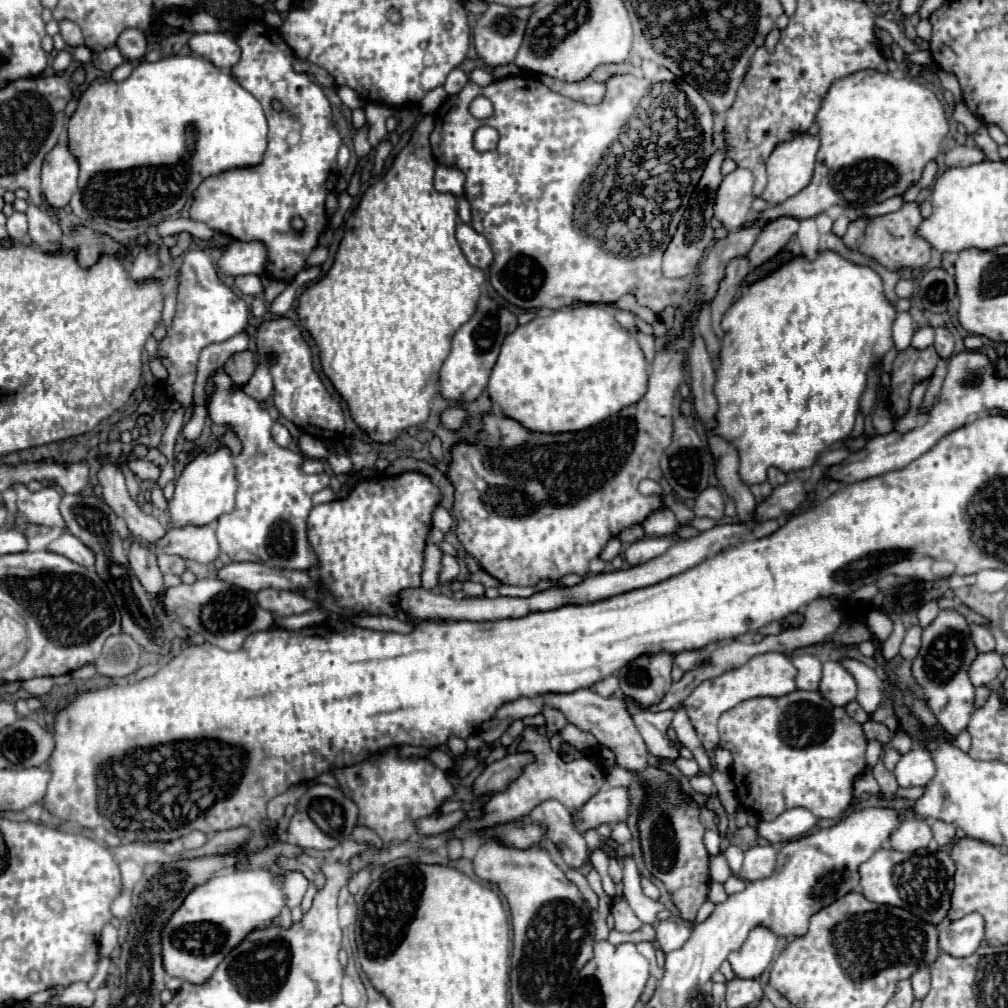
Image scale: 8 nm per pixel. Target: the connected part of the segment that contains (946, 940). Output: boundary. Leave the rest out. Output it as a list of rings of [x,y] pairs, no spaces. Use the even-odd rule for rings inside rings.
[[[968,913],[962,919],[950,921],[940,933],[942,951],[954,957],[972,955],[984,941],[984,917],[980,913]]]

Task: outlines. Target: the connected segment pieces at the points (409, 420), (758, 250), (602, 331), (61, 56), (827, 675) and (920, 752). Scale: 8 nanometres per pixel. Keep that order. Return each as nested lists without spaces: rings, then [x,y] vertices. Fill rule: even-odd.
[[[426,115],[416,125],[410,143],[396,155],[394,165],[384,175],[384,181],[368,187],[368,191],[364,193],[360,205],[356,207],[352,217],[346,221],[344,237],[342,237],[342,243],[338,247],[338,253],[336,253],[332,269],[326,273],[324,279],[320,279],[316,285],[308,287],[300,295],[300,305],[298,305],[300,325],[304,329],[308,329],[308,333],[312,335],[312,339],[316,341],[316,345],[320,349],[322,371],[332,381],[334,389],[342,395],[342,399],[348,403],[348,409],[350,409],[350,415],[352,415],[354,423],[360,427],[360,431],[368,433],[374,443],[392,443],[394,439],[398,439],[398,435],[402,431],[406,431],[408,427],[414,427],[414,425],[422,425],[428,419],[428,413],[430,413],[428,405],[430,405],[432,397],[438,391],[440,367],[442,367],[444,359],[450,353],[452,335],[474,315],[482,285],[486,281],[484,271],[478,269],[478,267],[472,267],[466,261],[466,257],[464,257],[464,253],[462,253],[462,249],[460,249],[460,245],[458,245],[458,241],[454,237],[454,231],[456,231],[456,197],[450,195],[450,193],[438,193],[432,187],[432,177],[434,177],[434,169],[436,169],[436,161],[434,161],[432,151],[430,151],[430,133],[432,133],[432,129],[434,129],[434,119],[430,115]]]
[[[782,217],[782,219],[768,223],[764,227],[764,231],[758,235],[758,239],[748,255],[750,267],[756,269],[762,263],[766,263],[768,259],[772,259],[776,253],[780,253],[786,247],[786,243],[790,241],[790,237],[798,231],[798,225],[800,223],[790,217]]]
[[[580,305],[580,307],[570,307],[570,309],[558,309],[558,311],[552,311],[552,315],[536,317],[526,325],[518,325],[516,331],[512,331],[504,339],[498,361],[496,361],[496,365],[492,369],[492,375],[490,375],[490,381],[488,381],[488,395],[490,395],[490,401],[496,407],[498,415],[510,417],[510,419],[518,421],[522,427],[526,427],[530,431],[538,431],[538,433],[564,433],[564,431],[576,433],[576,429],[588,429],[592,425],[598,425],[600,421],[616,415],[624,407],[634,405],[636,401],[640,401],[642,395],[646,393],[646,383],[648,383],[648,365],[646,365],[644,353],[642,353],[638,341],[634,339],[634,335],[628,329],[624,329],[614,319],[614,315],[610,311],[606,311],[606,309],[602,309],[600,305]]]
[[[60,51],[60,53],[56,55],[54,63],[52,63],[52,69],[54,69],[56,73],[62,73],[62,71],[66,71],[66,69],[70,67],[70,63],[72,63],[70,53],[68,53],[68,51]]]
[[[826,661],[820,681],[820,693],[836,707],[846,707],[858,695],[858,685],[852,673],[842,663]]]
[[[912,749],[902,755],[894,773],[900,787],[922,787],[934,777],[936,767],[928,749]]]

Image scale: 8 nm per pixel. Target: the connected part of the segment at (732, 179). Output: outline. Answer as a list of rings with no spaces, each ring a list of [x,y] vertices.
[[[740,167],[722,179],[714,201],[714,217],[722,223],[724,229],[736,231],[746,223],[750,203],[754,199],[752,183],[754,175],[748,169]]]

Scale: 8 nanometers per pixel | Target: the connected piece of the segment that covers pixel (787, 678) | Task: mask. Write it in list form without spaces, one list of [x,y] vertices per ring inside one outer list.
[[[764,653],[752,657],[746,665],[728,671],[720,677],[708,679],[700,683],[684,701],[682,707],[686,709],[692,727],[696,729],[702,745],[706,751],[712,751],[718,747],[718,719],[722,713],[732,709],[744,699],[752,697],[782,697],[796,691],[796,667],[792,665],[790,657],[786,653]]]

